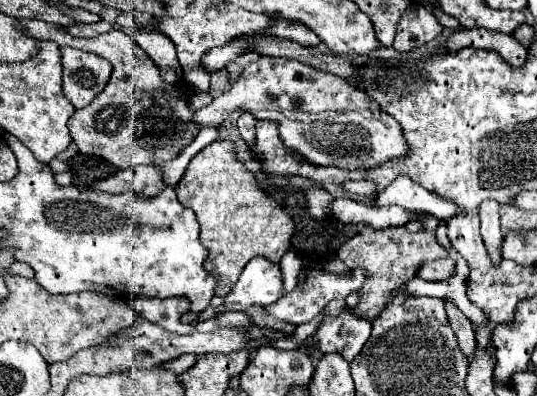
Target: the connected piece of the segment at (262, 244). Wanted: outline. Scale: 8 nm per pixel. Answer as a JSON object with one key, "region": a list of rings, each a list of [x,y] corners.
{"region":[[[215,141],[199,151],[191,159],[175,189],[179,203],[193,209],[201,225],[201,243],[209,251],[205,269],[215,279],[219,277],[215,287],[217,297],[225,297],[229,293],[243,267],[253,257],[265,257],[273,263],[279,263],[289,251],[295,227],[293,219],[275,203],[275,199],[257,187],[255,177],[245,171],[243,163],[235,157],[235,143]]]}

